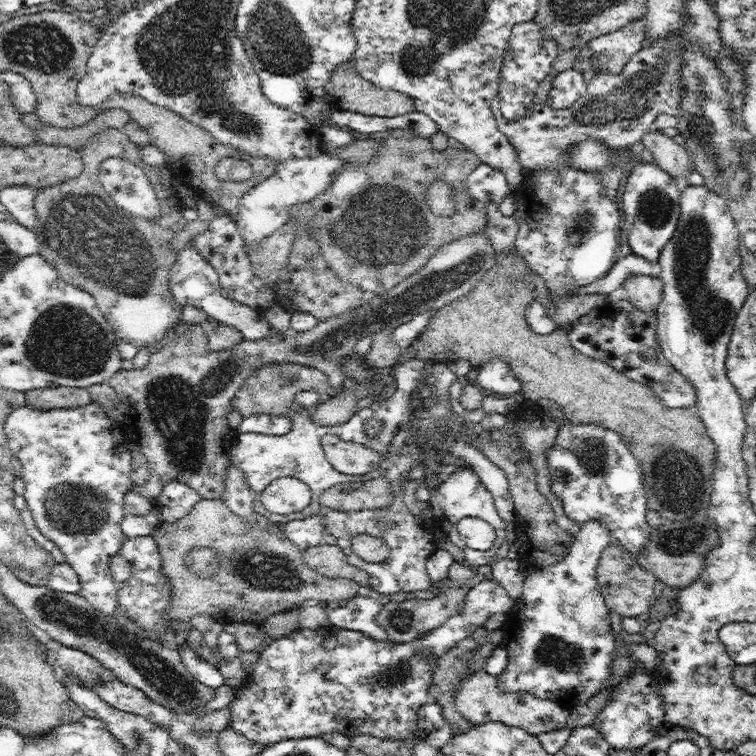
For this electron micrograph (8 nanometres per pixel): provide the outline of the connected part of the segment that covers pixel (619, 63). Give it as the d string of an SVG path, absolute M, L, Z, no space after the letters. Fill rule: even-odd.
M644 18L636 19L614 32L592 38L588 42L588 47L593 52L593 74L620 74L630 58L644 45L644 24Z

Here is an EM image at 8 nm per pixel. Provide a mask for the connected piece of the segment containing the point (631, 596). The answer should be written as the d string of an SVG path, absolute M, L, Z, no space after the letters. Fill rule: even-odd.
M615 539L602 550L599 565L596 566L598 590L602 593L606 606L611 612L616 612L622 617L636 617L649 612L654 602L652 594L656 579Z

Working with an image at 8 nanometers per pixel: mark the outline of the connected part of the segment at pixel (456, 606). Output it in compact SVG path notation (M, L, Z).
M451 587L444 592L438 591L437 596L430 599L406 599L401 602L389 601L381 607L381 612L376 616L376 623L386 630L386 633L388 633L387 639L391 642L410 644L418 638L424 638L426 633L440 628L454 614L460 612L467 592L467 588Z

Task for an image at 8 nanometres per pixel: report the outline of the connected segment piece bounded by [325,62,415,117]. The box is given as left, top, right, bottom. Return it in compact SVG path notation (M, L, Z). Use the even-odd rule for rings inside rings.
M351 62L340 64L334 69L329 83L325 86L325 94L326 104L332 110L352 110L375 117L394 117L415 111L412 97L392 89L380 88L373 82L367 81L358 74L355 65Z

